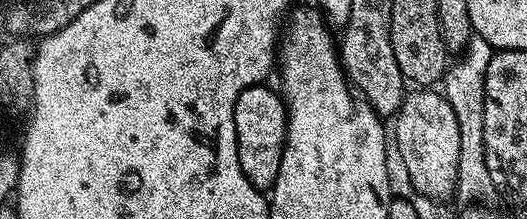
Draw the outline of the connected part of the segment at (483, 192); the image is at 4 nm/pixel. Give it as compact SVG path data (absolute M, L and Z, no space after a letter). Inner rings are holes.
M474 34L464 51L456 56L457 63L448 64L443 80L443 94L447 101L451 101L451 109L455 109L455 118L459 120L459 173L456 194L465 199L489 199L495 195L491 173L487 173L483 141L487 65L491 65L494 53L495 48L482 35Z

